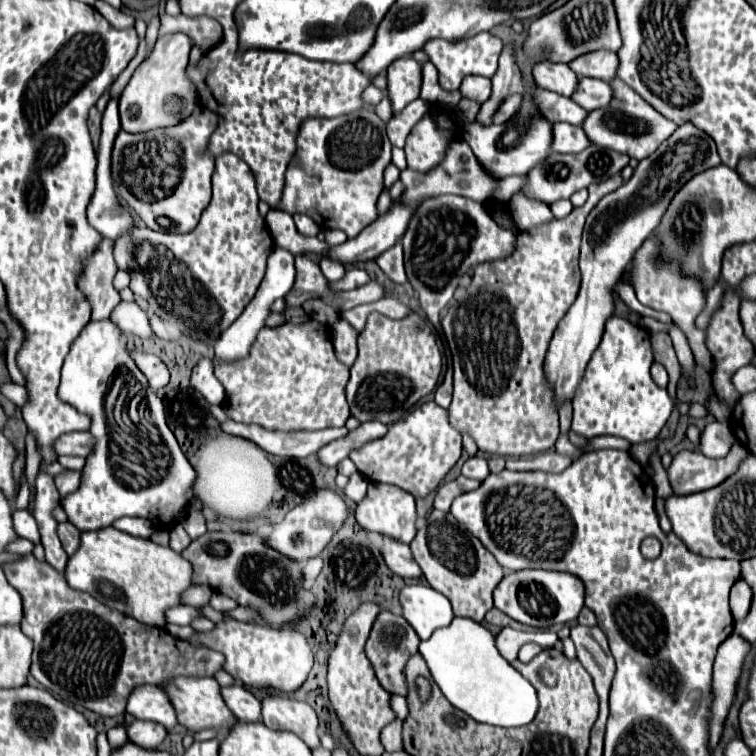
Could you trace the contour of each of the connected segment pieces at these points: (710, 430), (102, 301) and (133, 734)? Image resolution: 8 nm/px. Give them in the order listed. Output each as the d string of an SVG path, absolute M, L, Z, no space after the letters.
M710 422L700 434L700 452L708 458L722 458L730 452L734 440L736 438L728 428L728 424Z
M102 240L94 256L78 276L78 288L86 294L86 298L92 304L92 320L110 318L110 312L120 302L120 294L112 284L114 272L118 272L112 252L114 240Z
M134 720L130 726L126 726L126 734L128 734L128 740L140 748L156 748L164 736L166 736L166 730L162 730L160 724L154 724L154 722L146 722L146 720Z

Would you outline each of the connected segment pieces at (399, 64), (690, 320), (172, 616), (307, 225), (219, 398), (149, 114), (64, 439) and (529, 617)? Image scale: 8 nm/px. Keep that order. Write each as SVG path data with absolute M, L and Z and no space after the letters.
M404 56L390 66L388 72L388 94L394 112L402 110L408 102L420 96L422 82L421 64L411 56Z
M648 238L642 248L636 252L634 260L632 260L632 278L630 278L630 284L634 286L636 290L636 296L638 300L648 306L648 308L654 308L654 310L662 310L662 312L668 312L672 316L672 320L684 330L688 342L690 342L690 348L692 348L692 354L696 358L696 362L700 362L706 372L710 370L712 366L712 356L704 344L704 330L698 330L694 326L694 320L696 316L702 312L704 304L706 304L706 294L702 292L702 284L700 280L694 280L694 278L686 278L682 276L680 272L676 270L668 270L666 266L662 268L656 268L656 256L658 256L658 250L660 250L660 244L656 238Z
M174 606L174 608L168 608L164 618L166 618L166 624L190 624L198 614L198 608L192 608L192 606Z
M294 214L294 222L296 222L296 228L306 236L316 236L320 232L318 224L314 224L314 220L310 220L304 214Z
M202 358L194 368L192 368L192 376L190 376L190 384L196 392L200 392L204 396L204 400L208 404L224 404L224 388L218 382L218 378L214 378L214 370L212 370L212 360Z
M186 34L158 36L152 52L134 70L130 82L126 84L120 100L120 122L126 132L146 132L160 126L170 126L182 122L196 108L196 88L186 76L190 54L190 38Z
M68 432L54 442L56 454L70 454L88 458L94 448L94 436L90 432Z
M518 570L506 574L494 590L494 606L510 618L534 626L548 628L554 624L574 622L584 606L584 584L574 574L554 570Z

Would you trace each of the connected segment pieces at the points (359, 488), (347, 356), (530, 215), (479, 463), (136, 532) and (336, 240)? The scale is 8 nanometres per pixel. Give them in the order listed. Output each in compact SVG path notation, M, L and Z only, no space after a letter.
M354 472L348 478L348 484L344 486L344 494L352 502L360 502L366 496L366 486L368 486L368 478L364 474L360 474L360 472Z
M342 316L332 324L332 342L334 342L334 350L336 356L346 364L352 366L356 360L356 352L358 352L358 330L352 328Z
M516 192L512 196L512 214L516 220L520 220L518 230L530 230L530 228L550 222L554 218L550 212L550 206L538 204L536 200L526 200L526 196L522 196L522 192Z
M474 456L474 458L468 458L462 466L462 474L466 478L476 478L476 480L484 480L488 476L488 464L482 456Z
M122 518L122 520L116 520L112 526L130 536L140 536L140 538L150 538L154 532L152 522L146 518Z
M324 230L324 242L326 242L330 248L334 248L334 246L346 242L346 234L344 234L344 232L338 232L338 230Z

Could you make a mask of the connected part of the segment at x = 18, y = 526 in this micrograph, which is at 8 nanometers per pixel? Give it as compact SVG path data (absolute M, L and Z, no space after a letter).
M16 510L16 512L12 512L12 522L14 522L14 532L20 538L28 538L30 542L38 542L40 540L38 524L36 524L34 516L28 514L28 510Z

